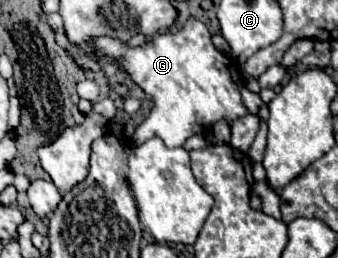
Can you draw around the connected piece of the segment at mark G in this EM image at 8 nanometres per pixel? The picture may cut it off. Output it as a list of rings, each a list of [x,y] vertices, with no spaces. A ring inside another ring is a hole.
[[[188,18],[178,32],[158,34],[150,42],[136,48],[110,36],[92,38],[90,46],[92,52],[86,52],[82,46],[72,46],[72,60],[80,68],[100,72],[102,66],[116,62],[136,86],[152,96],[154,106],[150,116],[136,128],[134,146],[158,136],[168,148],[176,148],[182,146],[186,138],[202,132],[220,118],[232,122],[234,118],[248,114],[240,100],[242,76],[228,68],[236,66],[236,62],[214,48],[206,24],[196,18]]]

